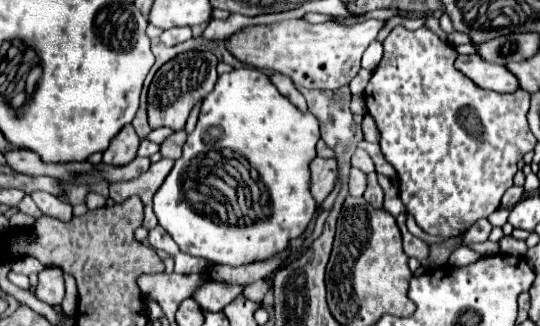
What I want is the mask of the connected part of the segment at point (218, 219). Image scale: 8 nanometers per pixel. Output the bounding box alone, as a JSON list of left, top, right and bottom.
[154,66,320,266]

